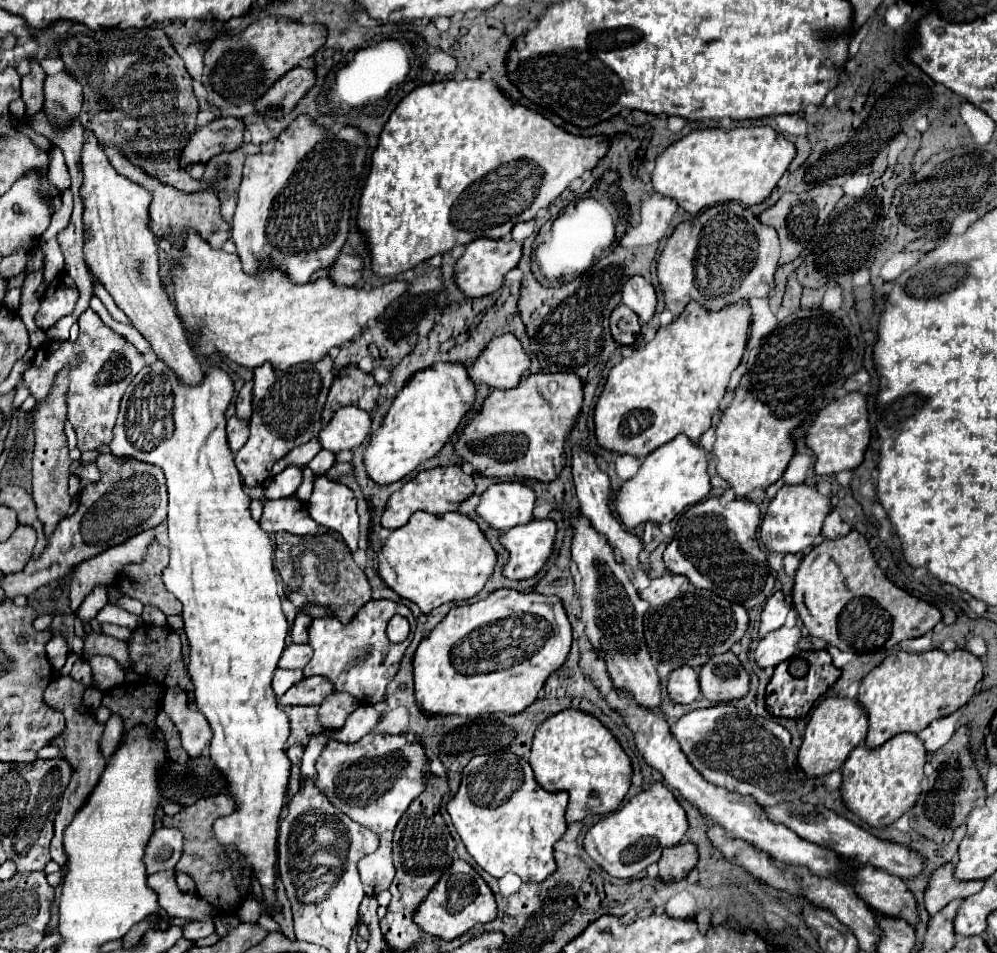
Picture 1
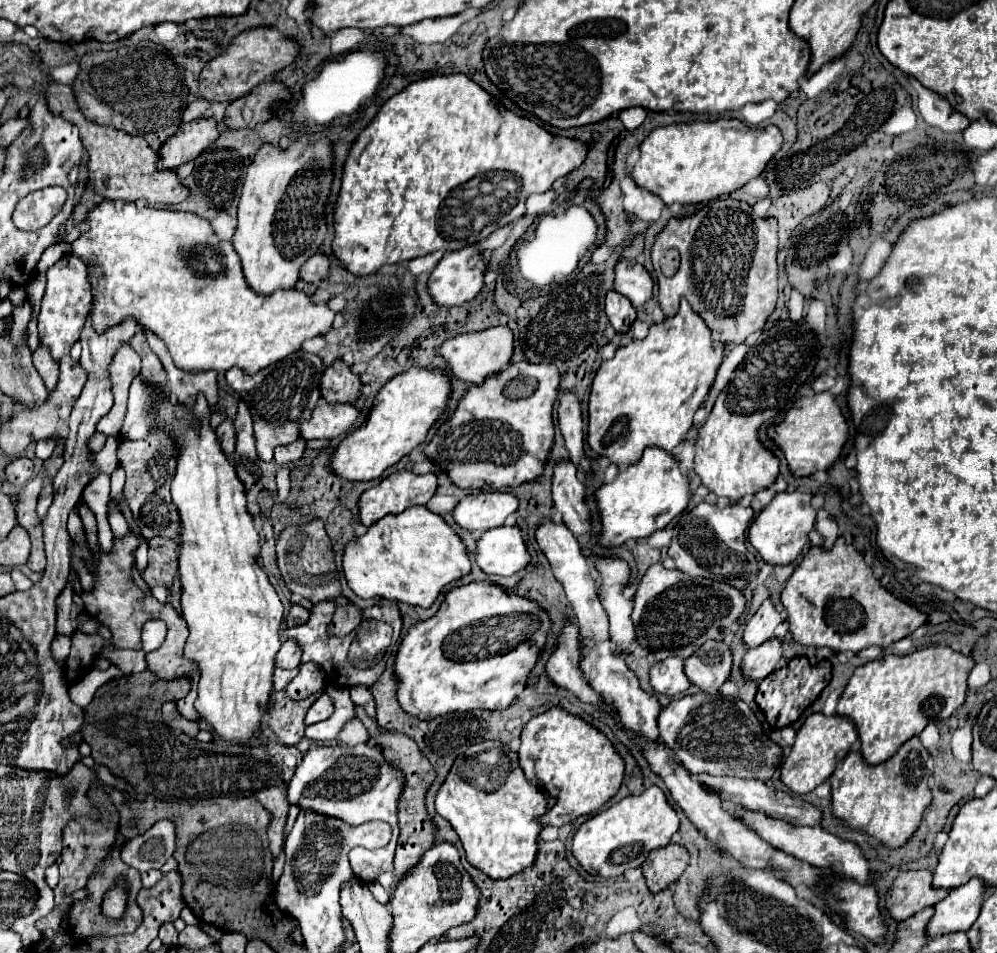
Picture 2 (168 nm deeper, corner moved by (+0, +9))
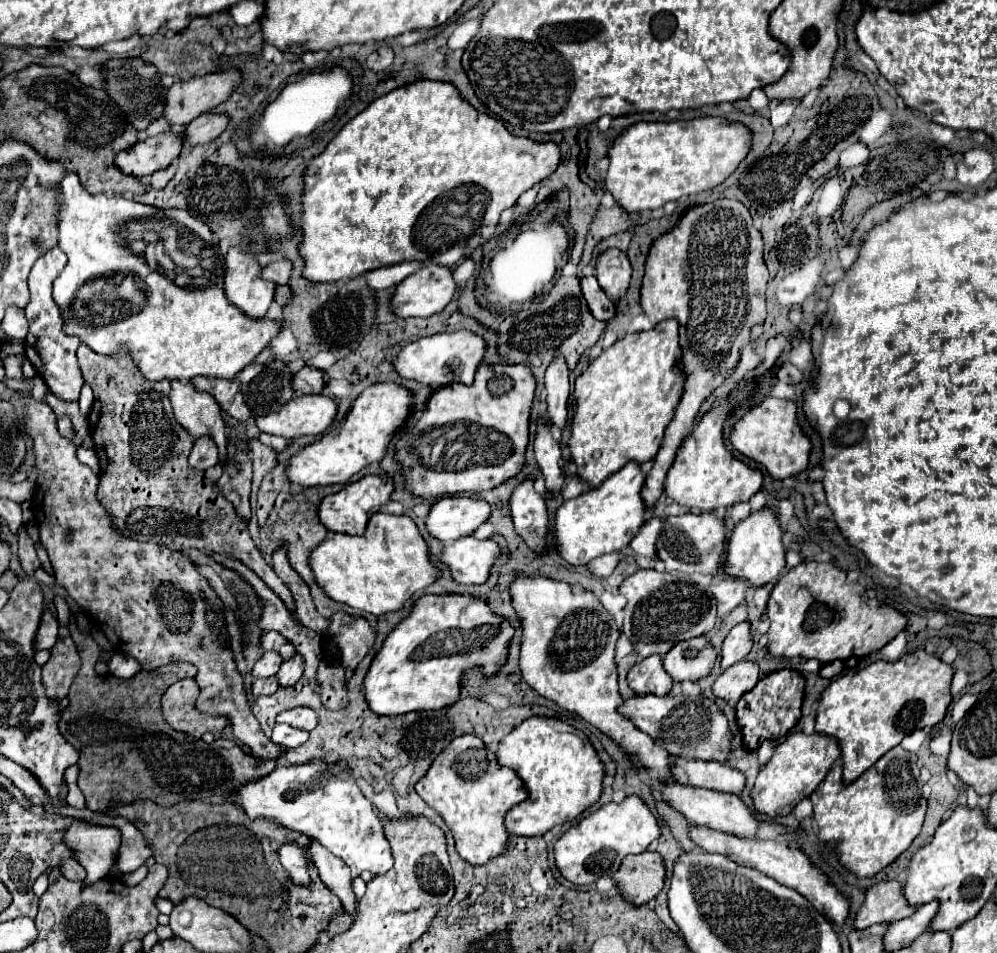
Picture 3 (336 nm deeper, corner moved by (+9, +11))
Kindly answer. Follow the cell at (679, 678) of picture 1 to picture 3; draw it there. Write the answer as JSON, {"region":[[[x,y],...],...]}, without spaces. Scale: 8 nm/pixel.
{"region":[[[653,654],[639,664],[635,664],[629,674],[627,674],[627,684],[635,694],[655,694],[655,696],[665,696],[673,680],[671,676],[663,670],[661,656]]]}

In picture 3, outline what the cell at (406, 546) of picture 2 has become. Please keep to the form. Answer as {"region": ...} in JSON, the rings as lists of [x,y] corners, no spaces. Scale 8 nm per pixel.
{"region":[[[373,514],[369,518],[365,534],[361,536],[347,536],[347,534],[335,534],[333,538],[325,538],[321,546],[309,554],[309,568],[313,570],[317,586],[335,602],[347,604],[355,610],[369,612],[373,616],[387,614],[391,610],[399,610],[403,602],[407,602],[417,590],[427,588],[439,578],[439,570],[429,562],[427,556],[427,544],[421,538],[417,526],[409,516],[393,516],[393,514]]]}

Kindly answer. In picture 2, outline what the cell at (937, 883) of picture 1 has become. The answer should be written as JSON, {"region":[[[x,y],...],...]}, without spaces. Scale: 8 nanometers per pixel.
{"region":[[[914,870],[914,872],[900,872],[900,876],[894,880],[886,908],[890,910],[892,918],[898,922],[914,916],[926,906],[934,906],[950,892],[948,888],[934,888],[930,884],[932,870]]]}

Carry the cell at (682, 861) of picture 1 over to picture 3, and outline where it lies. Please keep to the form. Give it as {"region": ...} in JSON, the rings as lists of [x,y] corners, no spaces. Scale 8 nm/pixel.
{"region":[[[657,852],[625,856],[621,868],[613,874],[613,880],[623,900],[633,906],[643,906],[661,892],[665,882],[665,864]]]}

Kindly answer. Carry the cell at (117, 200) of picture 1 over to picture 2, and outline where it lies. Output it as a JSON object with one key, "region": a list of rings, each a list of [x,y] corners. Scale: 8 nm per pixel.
{"region":[[[146,332],[146,340],[152,348],[152,352],[160,358],[166,376],[168,376],[168,390],[170,394],[182,402],[182,404],[192,404],[196,394],[202,392],[208,400],[210,400],[210,408],[214,410],[216,406],[216,398],[218,398],[218,386],[216,386],[216,372],[182,372],[176,368],[176,364],[172,362],[166,344],[162,344],[162,340],[158,340],[158,336],[150,336],[150,332]]]}

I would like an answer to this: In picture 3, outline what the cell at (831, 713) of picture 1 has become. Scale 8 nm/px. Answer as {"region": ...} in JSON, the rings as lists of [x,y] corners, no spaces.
{"region":[[[791,732],[785,740],[781,740],[771,760],[759,770],[755,786],[751,790],[755,812],[765,814],[769,818],[787,816],[803,798],[811,796],[813,790],[823,782],[825,774],[831,770],[833,762],[841,756],[837,740],[827,738],[823,734],[803,734]]]}

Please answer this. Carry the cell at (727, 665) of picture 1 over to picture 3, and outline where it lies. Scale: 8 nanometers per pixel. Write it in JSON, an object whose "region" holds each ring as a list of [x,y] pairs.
{"region":[[[699,636],[699,638],[675,644],[663,656],[663,668],[677,682],[683,682],[683,680],[695,682],[711,672],[715,660],[717,656],[711,642],[705,636]]]}

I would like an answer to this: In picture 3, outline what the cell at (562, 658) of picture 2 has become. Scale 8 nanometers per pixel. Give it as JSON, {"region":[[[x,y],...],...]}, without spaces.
{"region":[[[517,576],[511,586],[511,602],[515,608],[515,614],[521,622],[521,674],[523,680],[541,696],[547,700],[553,700],[559,704],[563,710],[579,714],[583,720],[605,732],[611,740],[615,740],[627,754],[637,758],[645,772],[657,780],[657,782],[671,782],[669,778],[669,762],[667,762],[667,752],[653,742],[651,736],[641,734],[633,726],[631,720],[625,720],[619,712],[617,706],[623,702],[617,690],[617,662],[615,662],[615,642],[619,638],[619,624],[613,620],[613,616],[603,608],[603,604],[595,598],[595,594],[587,592],[579,584],[567,584],[567,582],[557,582],[551,578],[527,578],[527,576]]]}

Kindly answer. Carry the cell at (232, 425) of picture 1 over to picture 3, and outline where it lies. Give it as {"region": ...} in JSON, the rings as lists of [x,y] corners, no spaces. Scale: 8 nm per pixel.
{"region":[[[201,438],[193,444],[193,450],[189,454],[189,466],[195,470],[207,470],[217,464],[217,446],[211,438]]]}

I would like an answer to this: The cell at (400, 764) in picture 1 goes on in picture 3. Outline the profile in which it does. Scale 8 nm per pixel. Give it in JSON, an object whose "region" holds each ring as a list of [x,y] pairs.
{"region":[[[307,762],[301,766],[275,768],[257,782],[247,782],[229,794],[229,802],[241,806],[249,818],[269,818],[277,824],[307,834],[321,842],[331,854],[343,858],[351,868],[351,878],[363,870],[385,874],[393,866],[391,846],[383,834],[379,814],[361,794],[353,776],[339,780],[327,762]]]}

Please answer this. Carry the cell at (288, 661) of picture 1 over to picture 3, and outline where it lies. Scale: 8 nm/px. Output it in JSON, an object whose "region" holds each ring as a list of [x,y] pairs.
{"region":[[[265,652],[265,654],[255,662],[251,674],[253,674],[255,678],[275,676],[277,670],[279,670],[279,666],[281,666],[281,662],[283,662],[283,660],[281,660],[279,654],[275,654],[275,652]]]}

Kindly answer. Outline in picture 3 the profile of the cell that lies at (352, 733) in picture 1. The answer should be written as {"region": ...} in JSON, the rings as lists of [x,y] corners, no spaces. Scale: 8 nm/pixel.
{"region":[[[277,724],[273,728],[271,742],[277,746],[283,746],[283,748],[295,748],[295,746],[301,746],[307,740],[307,736],[309,736],[309,732],[295,730],[295,728],[285,726],[285,724]]]}

